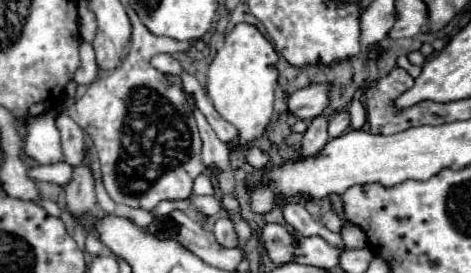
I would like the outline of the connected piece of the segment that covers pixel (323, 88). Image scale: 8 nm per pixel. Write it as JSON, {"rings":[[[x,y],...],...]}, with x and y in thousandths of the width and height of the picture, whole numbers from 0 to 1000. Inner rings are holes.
{"rings":[[[677,300],[677,308],[656,308],[639,330],[626,330],[614,366],[609,388],[614,403],[643,440],[660,440],[677,418],[686,418],[686,403],[699,388],[699,344],[703,344],[707,308],[703,300]]]}

